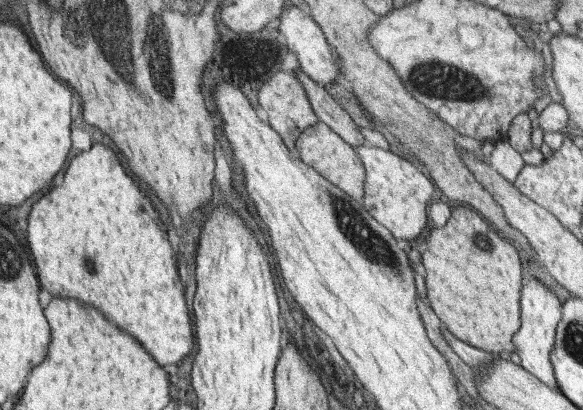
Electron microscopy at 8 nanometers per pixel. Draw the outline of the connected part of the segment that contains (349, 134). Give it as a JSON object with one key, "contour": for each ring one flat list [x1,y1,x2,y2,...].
{"contour":[[299,67,295,69,295,73,298,74,299,81,306,89,307,97,310,98,319,121,330,126,352,146,366,144,365,136,359,130,360,126,353,121,349,112,327,92,327,87,307,77,307,74,303,73]]}

